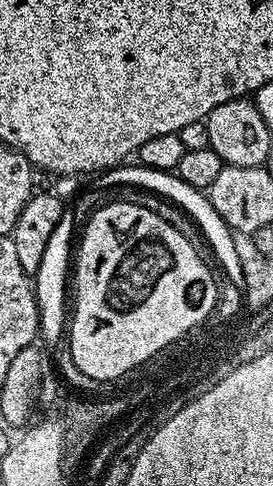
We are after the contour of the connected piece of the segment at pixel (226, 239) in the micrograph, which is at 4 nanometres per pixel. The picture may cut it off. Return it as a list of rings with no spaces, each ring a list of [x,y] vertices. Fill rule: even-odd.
[[[119,165],[114,169],[105,170],[99,174],[96,179],[97,186],[102,188],[112,187],[112,185],[130,184],[134,187],[139,187],[145,192],[155,194],[157,196],[165,197],[172,202],[172,204],[179,206],[179,208],[187,214],[187,216],[194,219],[199,225],[199,229],[207,232],[207,241],[214,249],[214,253],[217,255],[219,262],[222,263],[223,269],[226,271],[230,279],[233,280],[234,285],[238,290],[243,290],[245,285],[245,275],[243,258],[240,257],[238,247],[236,245],[237,238],[216,211],[214,211],[213,203],[207,197],[207,194],[203,190],[198,190],[194,187],[190,187],[188,183],[183,183],[180,177],[176,176],[173,172],[158,172],[156,169],[146,168],[141,165]],[[176,193],[185,193],[191,196],[193,199],[186,199]]]

